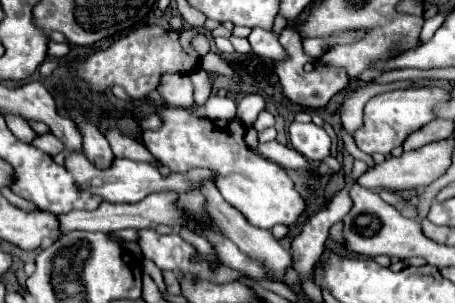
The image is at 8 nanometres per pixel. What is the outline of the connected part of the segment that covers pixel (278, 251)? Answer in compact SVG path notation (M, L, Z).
M204 180L198 190L200 190L200 192L204 194L204 198L206 198L206 202L204 202L204 212L210 216L210 220L212 220L214 224L218 224L218 228L222 230L222 234L224 234L226 238L234 240L234 244L236 244L242 252L246 252L248 256L252 256L252 258L256 258L256 260L264 260L266 266L270 268L270 272L272 272L274 276L282 276L284 270L286 270L286 266L290 266L292 256L290 256L288 250L284 250L284 248L280 246L280 242L272 236L272 232L270 232L270 230L264 230L264 228L252 226L252 224L244 218L242 212L238 212L232 204L228 204L228 202L222 198L222 194L218 192L218 188L216 188L212 182Z

